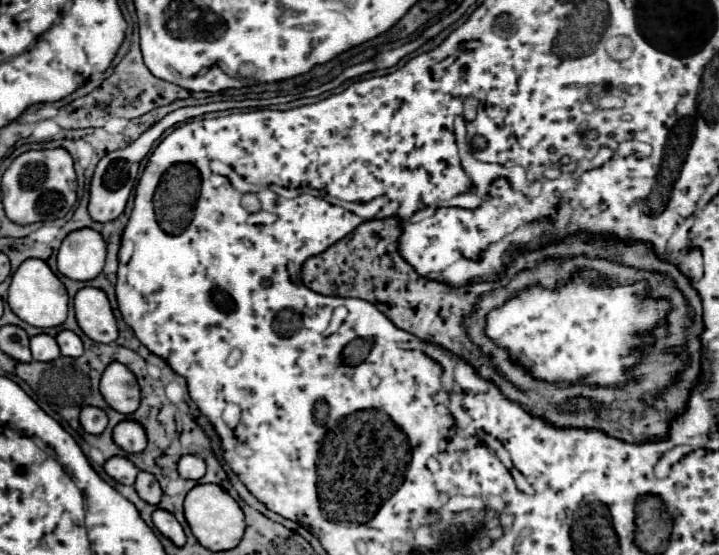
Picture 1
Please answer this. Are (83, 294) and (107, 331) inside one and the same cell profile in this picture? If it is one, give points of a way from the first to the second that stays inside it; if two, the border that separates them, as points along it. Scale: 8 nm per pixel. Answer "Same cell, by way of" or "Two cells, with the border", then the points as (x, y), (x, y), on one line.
Same cell, by way of (95, 317)

